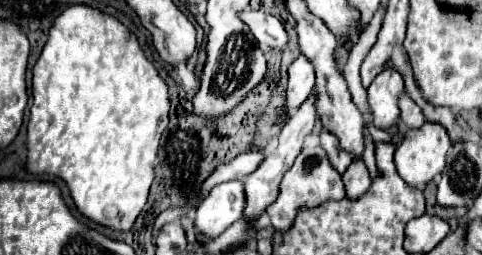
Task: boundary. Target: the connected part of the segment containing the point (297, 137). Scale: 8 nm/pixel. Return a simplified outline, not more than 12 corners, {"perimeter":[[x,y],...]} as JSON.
{"perimeter":[[313,92],[295,108],[277,148],[243,180],[245,216],[259,220],[315,124]]}

